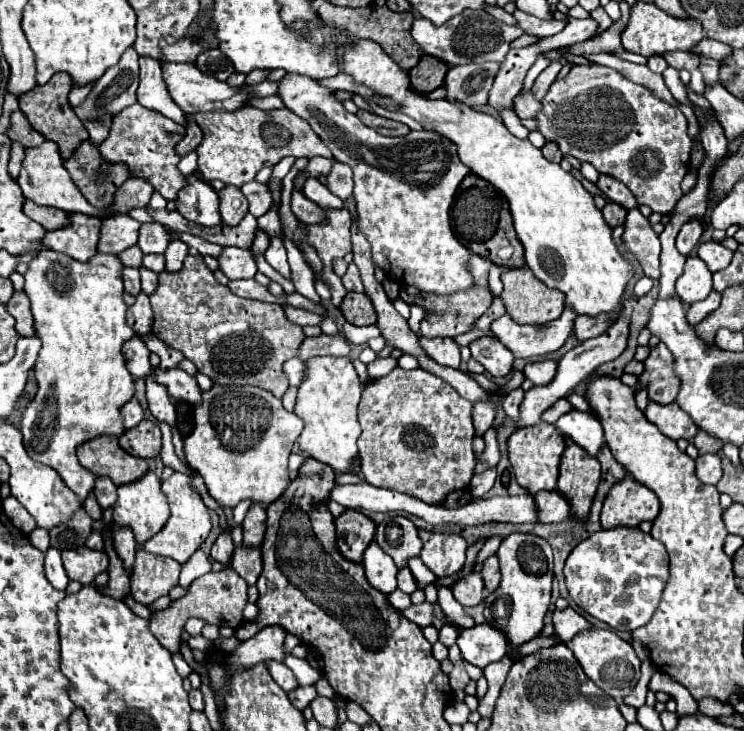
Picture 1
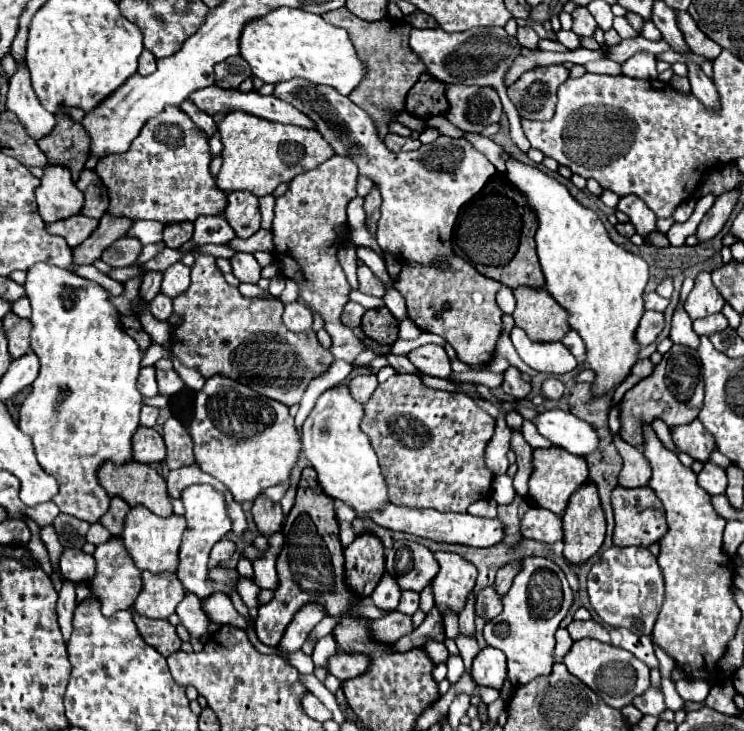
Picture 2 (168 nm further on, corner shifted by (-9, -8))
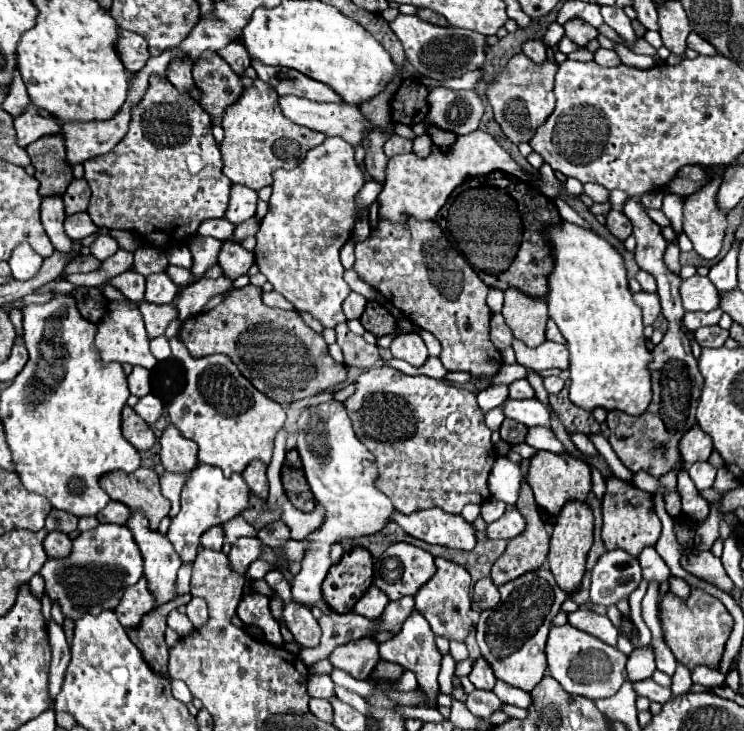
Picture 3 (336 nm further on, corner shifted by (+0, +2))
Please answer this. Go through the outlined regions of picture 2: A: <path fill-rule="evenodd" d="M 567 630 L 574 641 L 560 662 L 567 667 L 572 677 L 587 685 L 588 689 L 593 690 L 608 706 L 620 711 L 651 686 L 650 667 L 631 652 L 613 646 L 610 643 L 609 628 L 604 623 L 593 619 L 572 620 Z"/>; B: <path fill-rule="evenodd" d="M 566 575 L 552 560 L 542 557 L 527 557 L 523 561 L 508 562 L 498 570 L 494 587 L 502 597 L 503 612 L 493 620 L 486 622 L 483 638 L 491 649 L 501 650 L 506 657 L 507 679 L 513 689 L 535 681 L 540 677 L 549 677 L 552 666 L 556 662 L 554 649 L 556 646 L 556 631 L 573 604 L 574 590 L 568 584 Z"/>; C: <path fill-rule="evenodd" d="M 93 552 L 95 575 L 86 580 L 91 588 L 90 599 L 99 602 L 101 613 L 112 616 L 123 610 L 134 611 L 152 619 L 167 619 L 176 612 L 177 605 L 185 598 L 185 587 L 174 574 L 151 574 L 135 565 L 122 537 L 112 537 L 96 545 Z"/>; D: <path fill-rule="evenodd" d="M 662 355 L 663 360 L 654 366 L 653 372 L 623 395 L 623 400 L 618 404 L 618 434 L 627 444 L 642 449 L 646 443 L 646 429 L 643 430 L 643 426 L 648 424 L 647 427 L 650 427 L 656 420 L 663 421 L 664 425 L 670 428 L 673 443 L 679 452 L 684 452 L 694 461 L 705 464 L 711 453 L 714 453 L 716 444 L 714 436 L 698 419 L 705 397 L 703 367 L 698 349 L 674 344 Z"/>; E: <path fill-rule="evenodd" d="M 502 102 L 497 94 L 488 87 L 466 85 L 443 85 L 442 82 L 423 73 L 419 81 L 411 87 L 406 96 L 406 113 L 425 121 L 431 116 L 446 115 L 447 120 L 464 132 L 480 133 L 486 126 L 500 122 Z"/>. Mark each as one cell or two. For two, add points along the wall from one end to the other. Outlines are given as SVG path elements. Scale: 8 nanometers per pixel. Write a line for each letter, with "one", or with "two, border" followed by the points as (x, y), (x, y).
A: two, border (574, 641), (582, 638), (594, 638), (610, 643)
B: two, border (522, 561), (521, 569), (514, 576), (509, 589), (501, 596)
C: two, border (142, 571), (143, 586), (131, 606), (132, 610)
D: two, border (697, 419), (695, 418), (686, 424), (677, 425), (670, 429)
E: two, border (446, 85), (444, 90), (448, 101), (446, 114)

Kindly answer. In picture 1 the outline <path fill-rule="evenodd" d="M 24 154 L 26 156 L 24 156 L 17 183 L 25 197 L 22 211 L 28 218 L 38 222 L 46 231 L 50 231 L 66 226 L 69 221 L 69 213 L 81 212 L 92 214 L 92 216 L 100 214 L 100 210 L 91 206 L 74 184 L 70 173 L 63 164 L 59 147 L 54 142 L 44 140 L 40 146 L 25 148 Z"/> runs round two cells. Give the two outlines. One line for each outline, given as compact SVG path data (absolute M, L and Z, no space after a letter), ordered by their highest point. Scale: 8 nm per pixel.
M44 140L40 146L24 149L24 160L17 177L18 186L22 189L22 195L31 202L40 206L50 206L65 210L65 212L81 212L98 216L100 210L91 206L80 193L80 189L72 180L70 173L63 164L63 158L59 154L59 147L51 140Z
M28 199L24 200L22 211L28 218L43 226L46 231L62 228L69 221L69 212L50 206L40 206Z

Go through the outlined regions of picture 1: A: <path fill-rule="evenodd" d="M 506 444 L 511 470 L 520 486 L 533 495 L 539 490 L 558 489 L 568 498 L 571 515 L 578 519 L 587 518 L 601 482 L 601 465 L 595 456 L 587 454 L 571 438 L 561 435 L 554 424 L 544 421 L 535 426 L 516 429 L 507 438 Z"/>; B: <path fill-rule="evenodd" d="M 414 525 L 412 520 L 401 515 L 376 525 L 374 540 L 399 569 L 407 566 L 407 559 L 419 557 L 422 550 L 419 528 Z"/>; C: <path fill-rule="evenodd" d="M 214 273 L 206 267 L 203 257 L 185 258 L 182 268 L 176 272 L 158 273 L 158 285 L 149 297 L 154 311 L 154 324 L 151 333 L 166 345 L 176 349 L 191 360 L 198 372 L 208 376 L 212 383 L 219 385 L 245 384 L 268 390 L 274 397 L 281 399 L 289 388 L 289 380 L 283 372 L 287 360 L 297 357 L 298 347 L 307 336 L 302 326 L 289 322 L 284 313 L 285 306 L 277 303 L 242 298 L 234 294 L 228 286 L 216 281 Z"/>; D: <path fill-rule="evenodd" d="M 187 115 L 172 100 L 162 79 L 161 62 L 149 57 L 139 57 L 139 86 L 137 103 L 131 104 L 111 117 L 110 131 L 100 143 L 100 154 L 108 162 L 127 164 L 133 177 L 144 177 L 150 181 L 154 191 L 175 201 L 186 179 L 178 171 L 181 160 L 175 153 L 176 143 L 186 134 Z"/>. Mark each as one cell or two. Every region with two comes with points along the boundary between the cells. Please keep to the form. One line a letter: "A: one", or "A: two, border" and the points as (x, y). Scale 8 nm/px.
A: two, border (565, 437), (564, 450), (558, 465), (557, 488)
B: one
C: one
D: two, border (137, 103), (146, 108), (156, 110), (184, 127)

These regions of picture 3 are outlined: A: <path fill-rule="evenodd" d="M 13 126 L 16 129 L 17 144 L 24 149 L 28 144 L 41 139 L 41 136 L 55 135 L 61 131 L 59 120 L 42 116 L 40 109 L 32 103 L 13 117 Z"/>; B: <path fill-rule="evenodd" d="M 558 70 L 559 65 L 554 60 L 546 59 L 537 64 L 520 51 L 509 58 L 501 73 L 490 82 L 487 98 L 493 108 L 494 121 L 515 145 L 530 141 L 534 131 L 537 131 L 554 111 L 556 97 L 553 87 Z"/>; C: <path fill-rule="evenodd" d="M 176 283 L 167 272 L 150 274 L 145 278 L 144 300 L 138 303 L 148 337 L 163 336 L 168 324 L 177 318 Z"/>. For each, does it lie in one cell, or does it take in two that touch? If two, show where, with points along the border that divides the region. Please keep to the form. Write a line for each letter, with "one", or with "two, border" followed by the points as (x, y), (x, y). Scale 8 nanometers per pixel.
A: one
B: one
C: two, border (144, 300), (153, 303), (174, 303)

